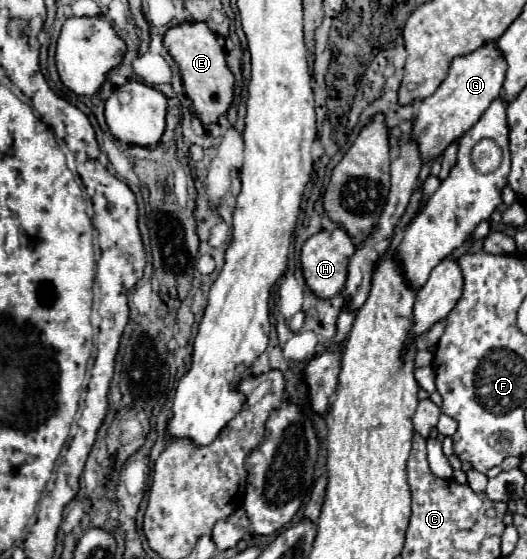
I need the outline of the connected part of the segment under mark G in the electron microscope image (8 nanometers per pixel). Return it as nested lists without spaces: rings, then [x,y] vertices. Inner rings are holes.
[[[487,42],[485,46],[481,46],[479,50],[467,54],[467,56],[459,56],[451,62],[449,66],[449,74],[447,78],[441,82],[441,86],[435,90],[433,96],[425,98],[413,118],[413,126],[411,126],[411,132],[409,132],[409,140],[417,144],[417,150],[419,150],[419,156],[423,162],[433,162],[435,158],[439,158],[443,154],[443,150],[451,144],[451,142],[457,142],[477,120],[479,116],[487,110],[487,106],[501,96],[501,86],[503,86],[503,78],[505,78],[505,70],[507,70],[507,64],[501,56],[501,52],[497,50],[497,44],[495,42]]]

